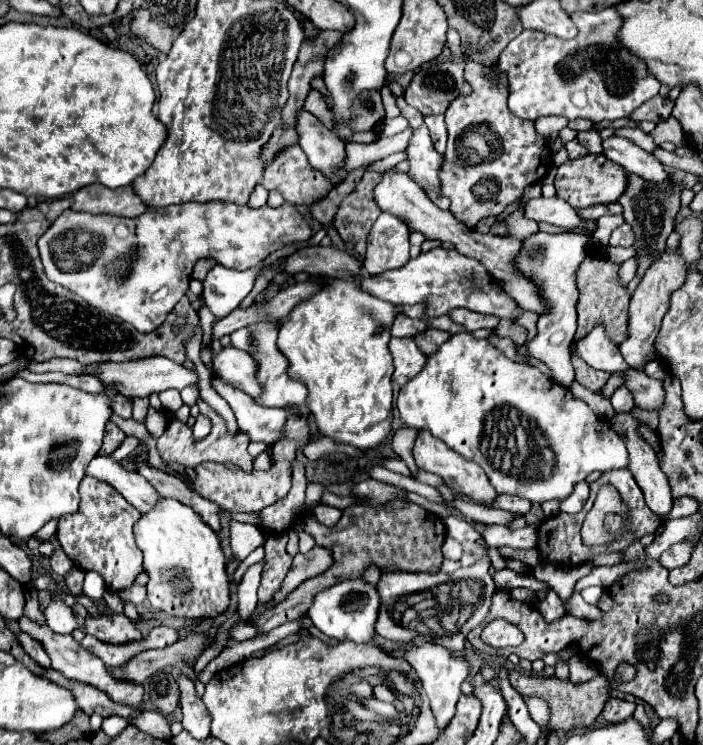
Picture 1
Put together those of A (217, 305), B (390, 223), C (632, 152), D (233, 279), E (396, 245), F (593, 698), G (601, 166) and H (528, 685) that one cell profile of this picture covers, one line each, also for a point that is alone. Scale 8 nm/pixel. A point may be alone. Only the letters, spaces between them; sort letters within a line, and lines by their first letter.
A D
B E
C
F H
G

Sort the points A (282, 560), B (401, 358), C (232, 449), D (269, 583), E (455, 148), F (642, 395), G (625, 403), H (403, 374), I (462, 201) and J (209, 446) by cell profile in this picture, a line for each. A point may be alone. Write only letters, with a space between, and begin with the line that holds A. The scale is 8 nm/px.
A D
B H
C J
E I
F
G

